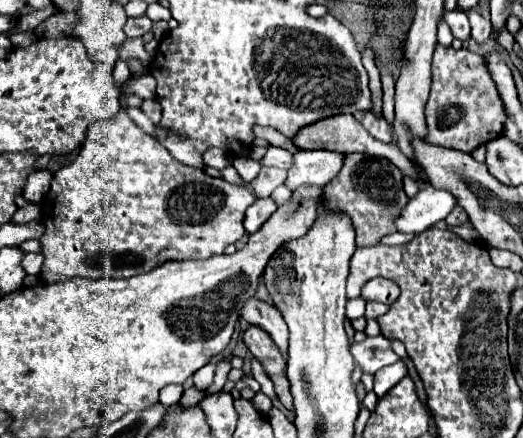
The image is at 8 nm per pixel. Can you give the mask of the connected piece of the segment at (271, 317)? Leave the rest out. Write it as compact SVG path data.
M250 298L244 304L244 310L240 314L246 322L264 328L274 338L280 352L284 356L288 354L288 326L286 326L280 310L276 310L276 306L272 306L268 302L262 302L258 298Z

